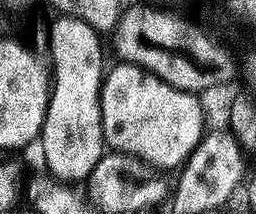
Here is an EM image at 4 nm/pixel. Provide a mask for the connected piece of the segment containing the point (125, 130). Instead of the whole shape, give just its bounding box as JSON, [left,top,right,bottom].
[100,62,205,169]

